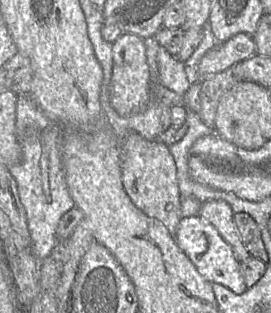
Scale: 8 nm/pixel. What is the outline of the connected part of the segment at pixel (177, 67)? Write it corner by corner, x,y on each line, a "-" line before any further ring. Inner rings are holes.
160,47
158,51
158,81
171,91
184,95
190,88
184,62
178,60
165,48

